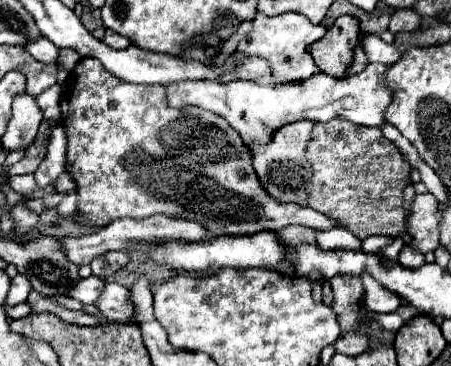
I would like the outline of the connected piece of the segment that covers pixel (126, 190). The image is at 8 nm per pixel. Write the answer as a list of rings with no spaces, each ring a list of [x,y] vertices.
[[[83,58],[77,62],[77,66],[71,72],[71,80],[73,84],[63,84],[63,92],[61,92],[61,120],[63,120],[63,128],[67,134],[67,164],[65,170],[71,174],[71,178],[77,184],[77,210],[81,212],[81,216],[91,224],[91,226],[107,226],[111,224],[111,220],[117,218],[147,218],[151,214],[165,214],[171,218],[185,218],[185,220],[195,220],[205,224],[207,230],[211,230],[215,236],[223,236],[223,234],[253,234],[253,232],[261,232],[261,230],[273,230],[279,232],[281,228],[289,226],[289,224],[301,224],[301,226],[309,226],[313,230],[331,230],[331,228],[339,228],[341,224],[337,224],[337,220],[307,208],[307,206],[299,206],[299,204],[281,204],[279,200],[273,200],[273,196],[269,196],[269,192],[265,192],[265,188],[259,184],[257,174],[253,172],[251,166],[251,152],[245,148],[243,140],[239,138],[239,134],[229,126],[229,122],[209,110],[197,108],[197,106],[185,106],[185,108],[169,108],[167,100],[165,100],[165,86],[145,86],[145,84],[127,84],[125,80],[113,76],[111,72],[105,72],[105,68],[101,68],[99,60],[93,58]]]

